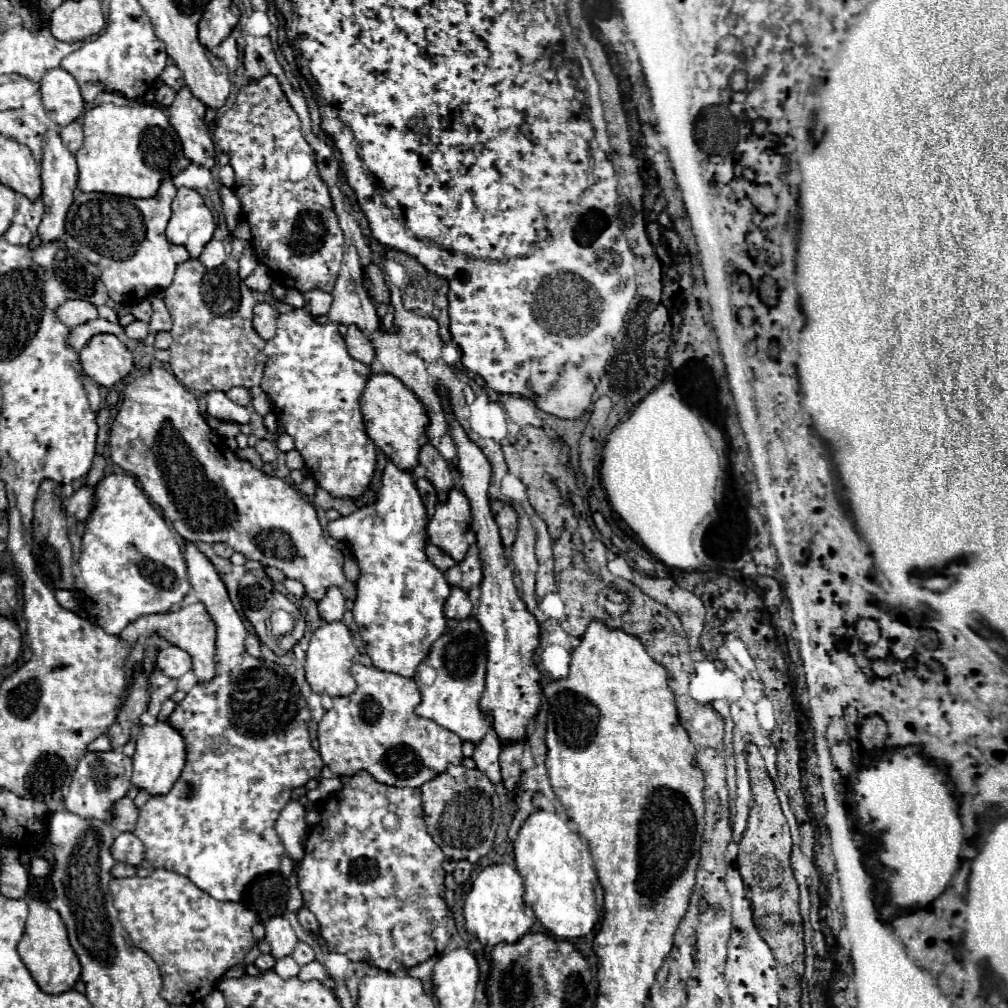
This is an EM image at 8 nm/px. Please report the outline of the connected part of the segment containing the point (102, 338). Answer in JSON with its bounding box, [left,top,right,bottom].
[80,334,134,388]

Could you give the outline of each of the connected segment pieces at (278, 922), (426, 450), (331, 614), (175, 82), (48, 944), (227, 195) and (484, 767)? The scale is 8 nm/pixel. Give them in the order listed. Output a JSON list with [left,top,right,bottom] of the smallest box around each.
[[266,916,298,960],[418,442,456,502],[318,586,346,622],[160,64,184,90],[18,896,82,996],[220,186,240,232],[472,728,502,782]]

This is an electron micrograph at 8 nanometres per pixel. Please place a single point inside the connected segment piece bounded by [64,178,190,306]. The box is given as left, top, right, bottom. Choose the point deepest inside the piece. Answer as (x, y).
(124, 237)

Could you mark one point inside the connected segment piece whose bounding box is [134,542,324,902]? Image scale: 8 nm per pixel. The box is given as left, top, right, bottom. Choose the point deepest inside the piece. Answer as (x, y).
(246, 730)

